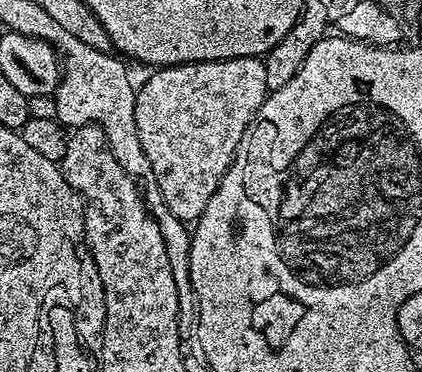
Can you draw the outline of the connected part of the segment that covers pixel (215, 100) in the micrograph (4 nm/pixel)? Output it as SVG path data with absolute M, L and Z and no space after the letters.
M244 56L243 58L231 58L230 60L208 60L198 64L174 64L171 68L157 68L145 80L145 85L137 88L135 98L135 130L139 130L139 142L143 142L143 154L147 154L147 162L151 162L151 170L155 174L155 182L159 182L159 190L163 192L163 202L175 218L186 222L195 222L203 214L207 202L211 202L211 194L219 186L223 174L231 166L233 156L241 145L243 134L249 129L250 124L257 119L259 106L263 106L266 96L269 95L267 86L267 70L264 59L255 56Z

